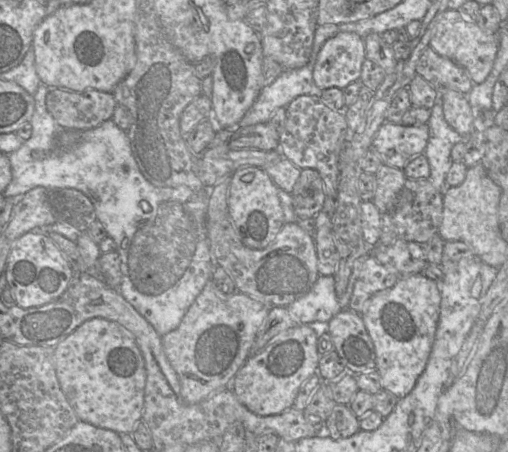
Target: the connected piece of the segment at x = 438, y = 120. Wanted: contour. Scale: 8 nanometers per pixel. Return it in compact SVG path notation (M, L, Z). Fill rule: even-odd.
M439 92L436 102L431 108L427 125L429 138L424 154L430 166L428 179L435 189L444 196L444 190L447 187L446 176L453 163L451 159L452 148L459 142L466 143L467 137L458 134L446 122Z

